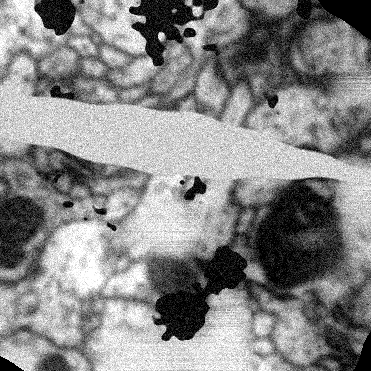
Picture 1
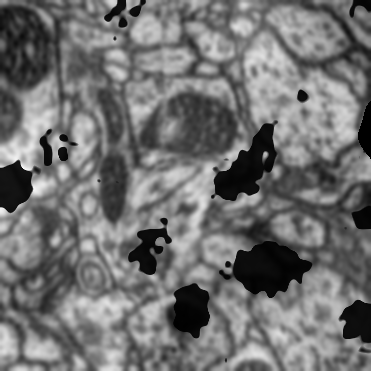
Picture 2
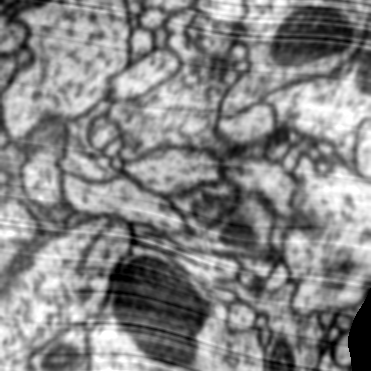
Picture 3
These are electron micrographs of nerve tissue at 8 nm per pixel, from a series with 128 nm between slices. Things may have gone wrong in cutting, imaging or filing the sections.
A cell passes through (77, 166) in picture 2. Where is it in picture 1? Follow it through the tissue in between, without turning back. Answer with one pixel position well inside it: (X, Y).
(119, 203)

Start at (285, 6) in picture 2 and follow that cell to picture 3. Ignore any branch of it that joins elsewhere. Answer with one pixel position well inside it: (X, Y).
(6, 34)

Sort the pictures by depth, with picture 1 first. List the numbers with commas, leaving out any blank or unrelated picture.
1, 3, 2

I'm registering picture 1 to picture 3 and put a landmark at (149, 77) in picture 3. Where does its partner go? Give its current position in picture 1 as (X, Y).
(122, 84)

